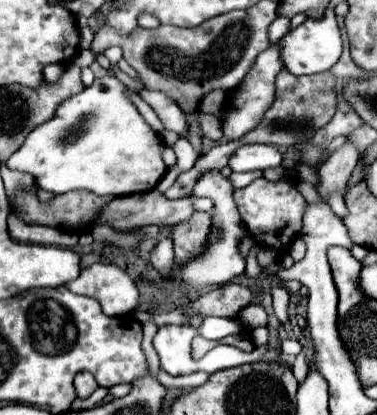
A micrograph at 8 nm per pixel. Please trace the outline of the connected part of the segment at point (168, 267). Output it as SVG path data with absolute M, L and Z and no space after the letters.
M171 239L159 241L159 245L151 253L151 263L163 279L171 277L171 271L173 271L173 265L175 265L173 263L173 241Z

